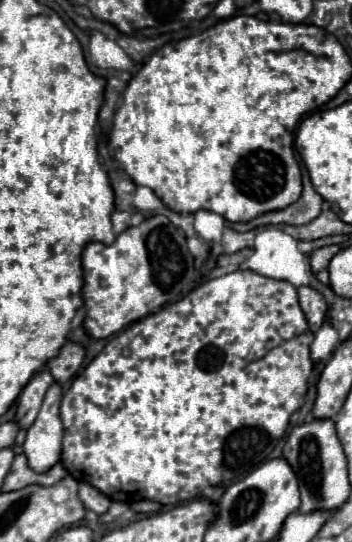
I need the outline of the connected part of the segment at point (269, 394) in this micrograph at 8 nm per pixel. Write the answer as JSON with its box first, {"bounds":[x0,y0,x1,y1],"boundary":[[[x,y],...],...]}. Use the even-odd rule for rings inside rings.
{"bounds":[60,271,314,505],"boundary":[[[234,271],[210,281],[204,281],[196,289],[192,289],[186,297],[176,301],[174,305],[162,309],[160,313],[148,315],[130,327],[126,327],[122,333],[112,337],[108,345],[90,361],[90,365],[74,379],[72,387],[64,393],[62,403],[60,403],[60,417],[64,423],[64,441],[62,441],[62,465],[66,471],[78,479],[94,485],[100,489],[104,495],[108,495],[114,501],[124,501],[130,503],[130,493],[132,499],[152,499],[162,505],[176,505],[182,501],[190,501],[196,495],[200,495],[206,487],[214,487],[220,483],[230,483],[242,479],[242,475],[252,473],[252,469],[260,467],[264,459],[272,453],[276,443],[282,439],[290,415],[302,405],[304,393],[308,387],[308,377],[312,371],[312,361],[310,361],[310,343],[314,335],[308,331],[304,311],[298,305],[296,297],[296,287],[290,285],[288,281],[276,281],[262,277],[254,271]],[[124,347],[132,347],[132,353],[128,357],[122,355]]]}

